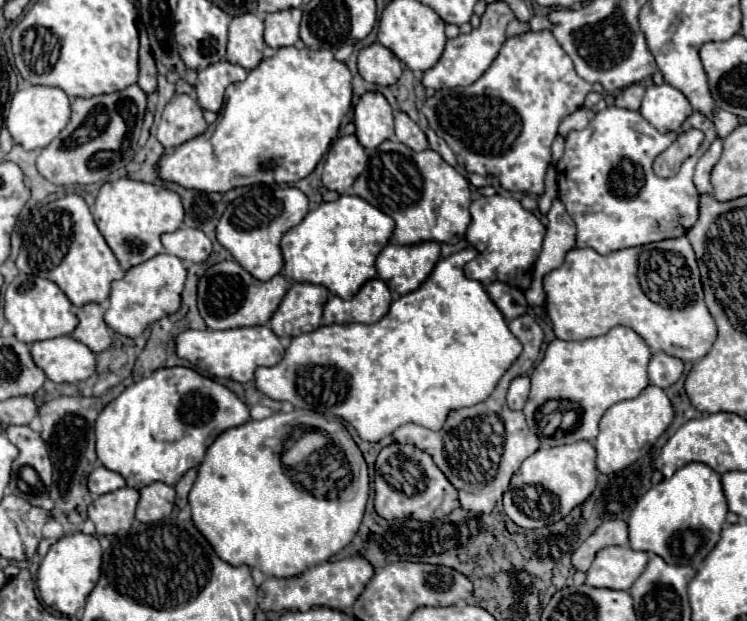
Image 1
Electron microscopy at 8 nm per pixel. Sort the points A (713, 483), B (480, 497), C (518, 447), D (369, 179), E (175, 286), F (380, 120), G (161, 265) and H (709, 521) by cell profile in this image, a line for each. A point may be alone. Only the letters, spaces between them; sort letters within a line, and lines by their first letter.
A H
B C
D
E G
F

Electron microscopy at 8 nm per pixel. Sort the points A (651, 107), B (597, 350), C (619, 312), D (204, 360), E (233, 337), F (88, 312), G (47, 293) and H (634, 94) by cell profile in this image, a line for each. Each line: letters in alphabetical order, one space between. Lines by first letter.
A
B
C
D E
F
G
H

